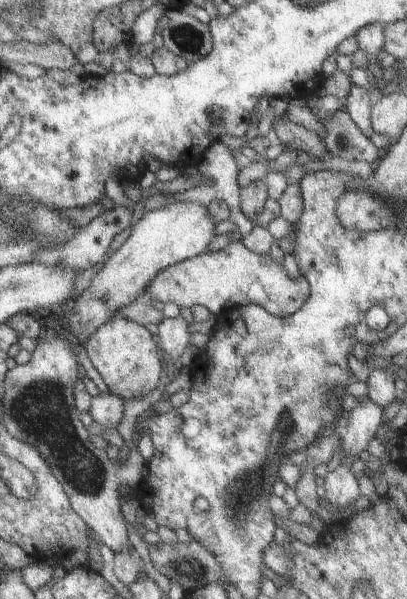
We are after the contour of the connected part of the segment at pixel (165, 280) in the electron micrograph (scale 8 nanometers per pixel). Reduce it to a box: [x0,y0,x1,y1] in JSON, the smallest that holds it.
[138,241,311,317]

